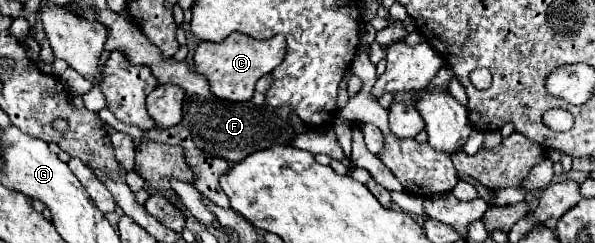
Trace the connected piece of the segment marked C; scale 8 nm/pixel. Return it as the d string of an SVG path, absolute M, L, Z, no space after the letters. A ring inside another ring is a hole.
M232 33L220 43L200 43L194 51L194 69L200 71L208 83L212 95L224 101L248 101L254 95L254 85L262 75L268 75L284 59L286 43L284 37L276 35L270 41L258 41L242 33Z

